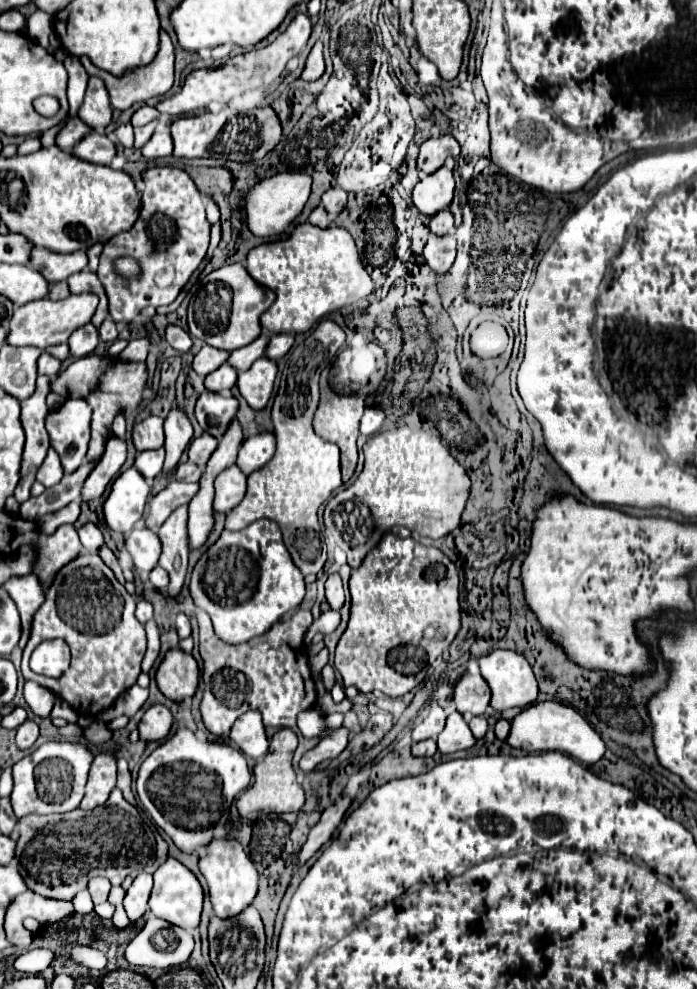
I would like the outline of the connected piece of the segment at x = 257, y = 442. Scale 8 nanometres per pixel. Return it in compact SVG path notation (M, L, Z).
M262 432L258 436L244 440L244 444L240 446L236 464L248 476L250 472L262 468L274 456L274 450L276 450L274 432Z

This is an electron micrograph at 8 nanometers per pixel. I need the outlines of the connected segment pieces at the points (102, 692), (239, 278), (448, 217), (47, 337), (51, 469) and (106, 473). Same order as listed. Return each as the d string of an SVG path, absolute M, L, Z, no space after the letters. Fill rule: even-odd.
M80 554L66 564L46 592L46 600L34 616L32 634L22 656L22 676L60 694L78 714L96 718L122 692L136 684L146 652L146 630L134 616L136 600L116 580L114 572L98 554ZM62 638L72 648L72 664L60 678L48 678L32 672L28 660L32 650L48 640Z
M242 264L222 266L204 276L198 292L192 296L188 306L188 332L214 348L232 352L244 344L254 342L260 336L260 316L272 302L274 292L260 286L252 276L248 276Z
M450 208L442 210L440 214L434 214L430 220L430 230L436 234L452 234L454 232L454 214L450 212Z
M78 294L78 296L68 296L66 300L52 302L52 300L34 300L28 302L20 308L14 310L14 316L10 318L8 324L8 334L6 334L6 344L10 346L36 346L40 350L56 344L68 342L68 336L76 330L76 326L84 326L90 322L94 310L98 306L98 298L94 294Z
M48 450L48 456L46 456L44 464L40 466L36 480L42 482L46 488L50 488L50 486L58 484L62 480L62 476L64 476L64 468L62 468L58 454L54 450Z
M112 436L106 444L106 452L102 460L96 464L96 468L90 472L90 476L84 482L82 488L82 500L96 500L102 496L114 474L122 468L126 460L126 440Z

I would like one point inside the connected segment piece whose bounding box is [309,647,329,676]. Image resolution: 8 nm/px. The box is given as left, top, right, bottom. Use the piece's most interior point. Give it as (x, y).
(317, 662)

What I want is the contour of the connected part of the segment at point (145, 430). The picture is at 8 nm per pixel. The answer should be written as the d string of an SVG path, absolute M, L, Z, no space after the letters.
M148 416L146 420L138 422L132 430L132 440L138 452L154 450L164 446L164 420L160 416Z

